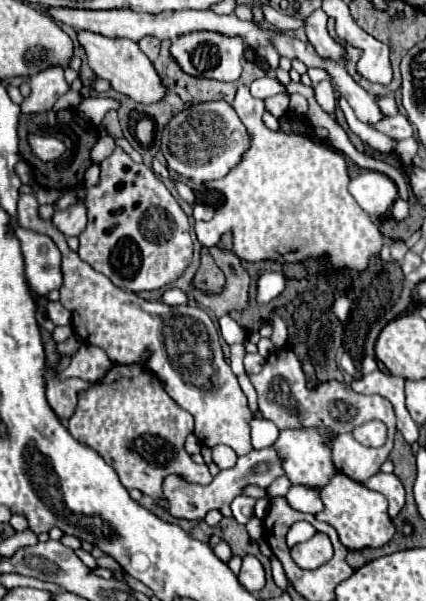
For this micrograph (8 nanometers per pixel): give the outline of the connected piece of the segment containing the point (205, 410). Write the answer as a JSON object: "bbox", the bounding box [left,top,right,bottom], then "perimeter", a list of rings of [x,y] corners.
{"bbox":[16,194,252,456],"perimeter":[[[20,194],[16,220],[18,226],[26,230],[50,236],[62,252],[60,270],[64,282],[60,302],[72,312],[72,330],[82,342],[102,348],[114,364],[138,364],[142,356],[148,354],[146,368],[164,382],[168,396],[182,410],[194,416],[194,434],[202,446],[226,444],[238,456],[252,450],[248,424],[252,412],[244,392],[240,390],[238,378],[224,360],[216,326],[204,310],[190,308],[188,304],[166,306],[160,302],[148,302],[114,286],[106,276],[96,272],[68,248],[66,238],[52,226],[50,220],[38,218],[38,202],[34,194]]]}

